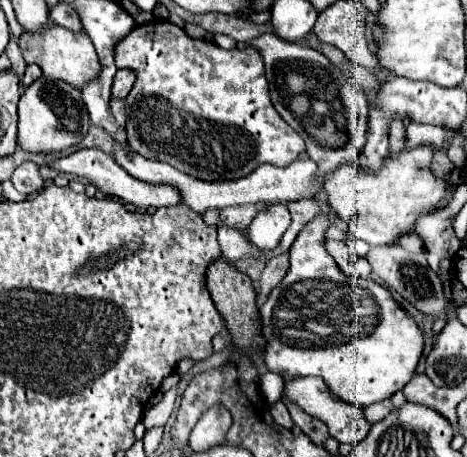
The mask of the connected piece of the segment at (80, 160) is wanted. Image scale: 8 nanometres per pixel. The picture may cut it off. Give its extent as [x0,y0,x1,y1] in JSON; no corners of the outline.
[47,148,181,208]

